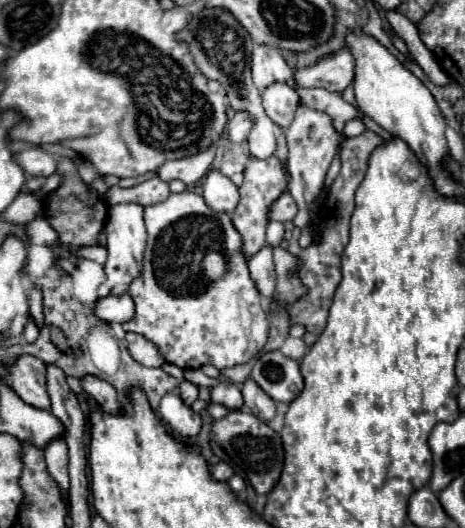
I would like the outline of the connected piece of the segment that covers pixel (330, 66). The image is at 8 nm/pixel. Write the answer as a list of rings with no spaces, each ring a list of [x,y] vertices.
[[[339,51],[337,55],[325,57],[313,67],[295,71],[295,81],[301,87],[323,87],[331,93],[343,93],[355,75],[355,59],[349,51]]]

